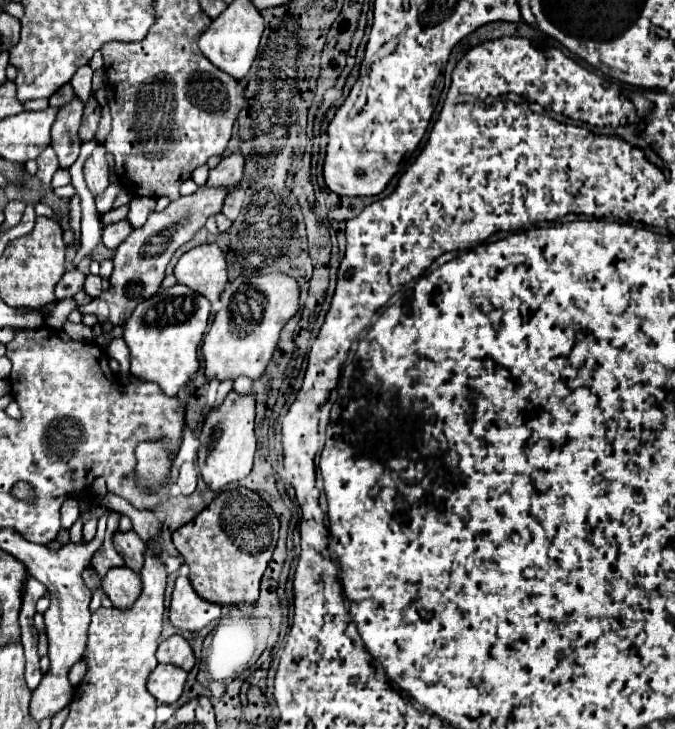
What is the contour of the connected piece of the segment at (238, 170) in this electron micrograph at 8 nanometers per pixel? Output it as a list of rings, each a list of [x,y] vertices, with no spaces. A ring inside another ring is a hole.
[[[234,152],[234,154],[222,158],[222,162],[214,170],[210,170],[206,184],[214,186],[214,188],[238,184],[244,174],[244,162],[246,162],[246,156],[242,152]]]

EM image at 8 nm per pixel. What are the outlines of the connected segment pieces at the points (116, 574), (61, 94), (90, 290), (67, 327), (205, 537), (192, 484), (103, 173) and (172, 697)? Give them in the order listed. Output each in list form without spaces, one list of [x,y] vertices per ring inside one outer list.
[[[126,566],[112,568],[102,578],[102,590],[108,594],[108,598],[118,610],[128,610],[136,602],[142,590],[142,582],[140,582],[140,576]]]
[[[66,84],[66,86],[58,88],[58,90],[52,94],[52,98],[50,98],[50,106],[60,108],[60,106],[64,106],[66,102],[70,102],[72,98],[74,98],[74,90],[72,90],[70,84]]]
[[[88,274],[86,282],[84,282],[84,292],[90,294],[92,298],[98,298],[100,292],[102,292],[102,278],[94,276],[94,274]]]
[[[67,321],[63,326],[63,330],[71,337],[72,340],[83,340],[87,342],[93,341],[92,328],[85,326],[83,323],[72,323]]]
[[[222,492],[192,522],[172,534],[174,546],[190,568],[190,582],[200,598],[220,606],[254,604],[258,600],[260,578],[272,558],[280,528],[278,518],[272,518],[270,510],[264,516],[252,518],[244,510],[232,510],[232,492]]]
[[[184,462],[180,466],[180,474],[178,474],[178,486],[182,494],[192,494],[196,488],[196,480],[198,480],[198,472],[196,472],[196,464],[194,462]]]
[[[96,146],[92,156],[86,160],[84,164],[84,178],[88,184],[88,190],[98,196],[102,194],[108,184],[110,184],[110,170],[108,170],[108,162],[104,158],[104,148]]]
[[[158,664],[148,678],[148,692],[156,698],[158,704],[174,704],[186,682],[186,670],[174,664]]]

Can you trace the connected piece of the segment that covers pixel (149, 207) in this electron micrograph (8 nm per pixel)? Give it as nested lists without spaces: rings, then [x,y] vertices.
[[[136,196],[132,198],[130,202],[130,212],[128,212],[128,220],[134,228],[142,226],[148,218],[150,212],[154,212],[154,206],[156,206],[156,200],[154,198],[146,198],[146,196]]]

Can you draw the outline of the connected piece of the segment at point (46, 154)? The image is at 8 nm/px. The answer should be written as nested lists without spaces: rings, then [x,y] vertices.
[[[48,144],[48,146],[40,152],[40,156],[36,158],[36,162],[38,162],[38,172],[36,172],[36,176],[40,178],[40,182],[42,182],[44,188],[50,188],[52,174],[58,170],[58,158],[56,158],[56,154],[54,154],[54,148]]]

